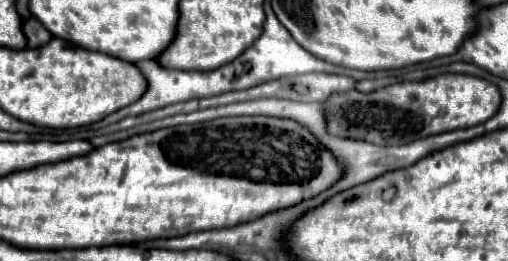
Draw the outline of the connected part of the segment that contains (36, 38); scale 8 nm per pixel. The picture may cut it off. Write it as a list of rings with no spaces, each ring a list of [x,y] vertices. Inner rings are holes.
[[[28,19],[22,23],[22,33],[26,37],[26,45],[28,47],[40,47],[42,43],[48,43],[52,39],[50,31],[42,27],[40,21],[36,19]]]

